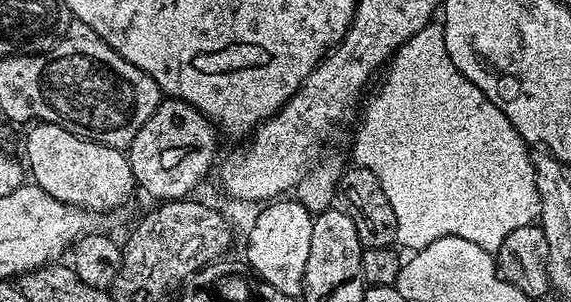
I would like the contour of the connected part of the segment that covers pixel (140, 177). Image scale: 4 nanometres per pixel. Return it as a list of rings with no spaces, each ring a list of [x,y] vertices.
[[[164,98],[153,117],[149,117],[149,121],[145,121],[141,129],[137,129],[137,137],[133,137],[131,146],[125,151],[133,169],[136,188],[152,195],[155,201],[188,198],[192,194],[191,190],[210,173],[211,166],[215,163],[215,135],[217,136],[217,131],[211,120],[206,119],[193,105],[180,99]]]

